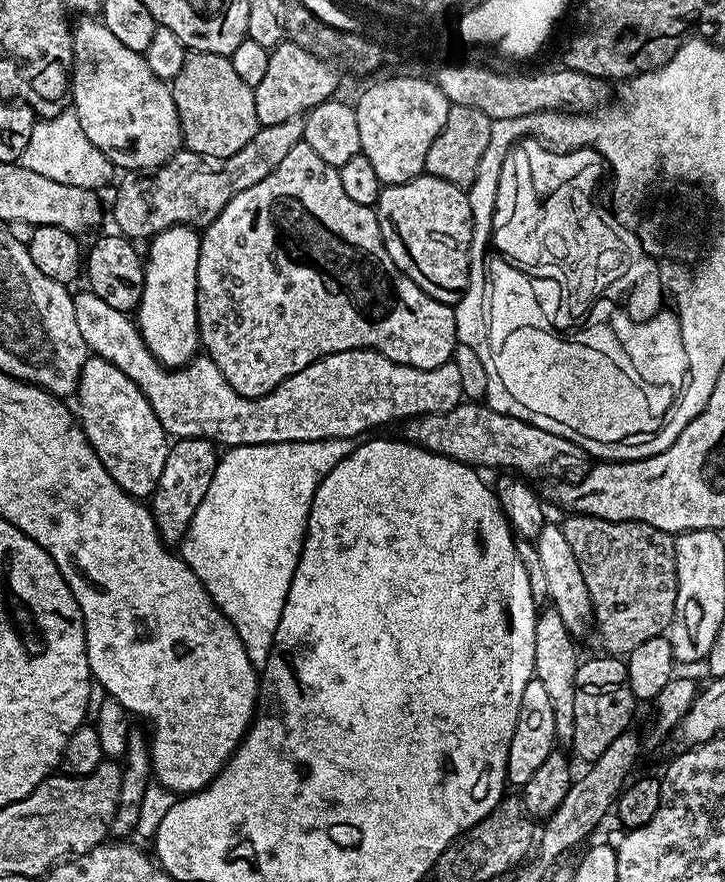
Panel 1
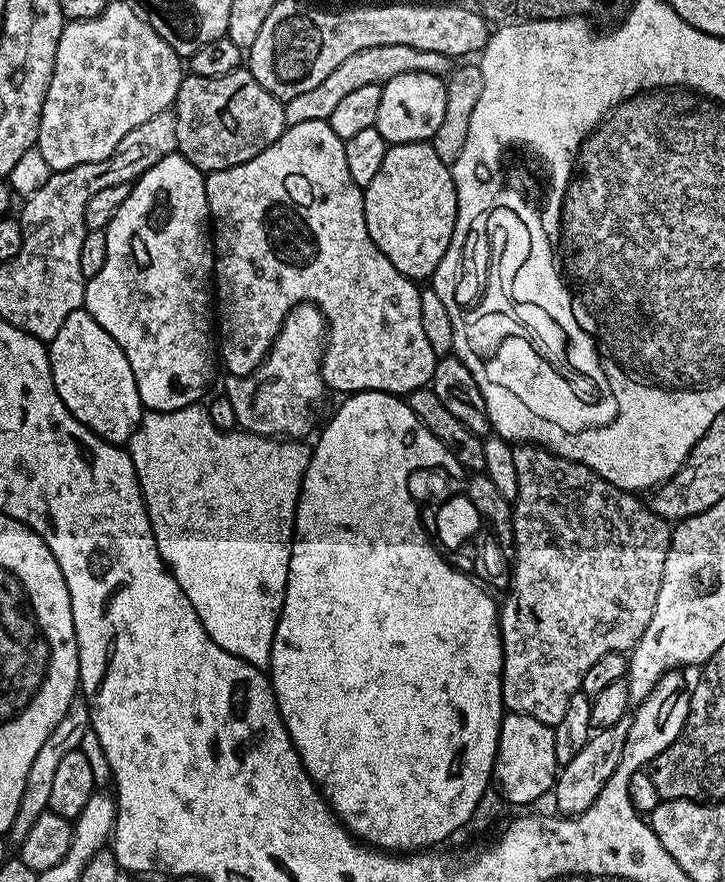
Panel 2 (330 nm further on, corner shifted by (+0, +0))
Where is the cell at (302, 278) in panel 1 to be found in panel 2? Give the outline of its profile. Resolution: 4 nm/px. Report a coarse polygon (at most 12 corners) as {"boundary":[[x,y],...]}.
{"boundary":[[327,120],[205,175],[218,356],[326,317],[343,394],[432,383]]}

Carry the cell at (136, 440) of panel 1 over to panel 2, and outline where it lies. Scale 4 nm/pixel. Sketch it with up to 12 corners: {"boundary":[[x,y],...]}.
{"boundary":[[89,312],[47,350],[66,410],[127,445],[146,409],[122,346]]}

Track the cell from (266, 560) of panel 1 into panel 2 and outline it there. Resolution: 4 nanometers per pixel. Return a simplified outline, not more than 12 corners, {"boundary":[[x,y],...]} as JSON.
{"boundary":[[145,411],[126,445],[160,559],[261,670],[307,443]]}

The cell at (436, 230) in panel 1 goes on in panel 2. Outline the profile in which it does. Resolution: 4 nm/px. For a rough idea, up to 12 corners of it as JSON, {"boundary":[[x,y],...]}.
{"boundary":[[431,143],[391,145],[366,230],[402,275],[450,246],[456,187]]}

